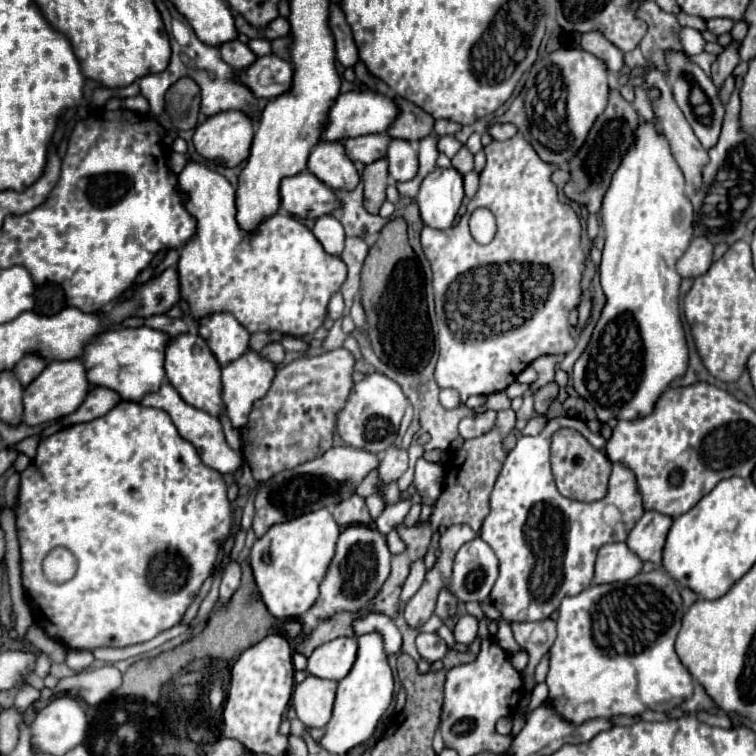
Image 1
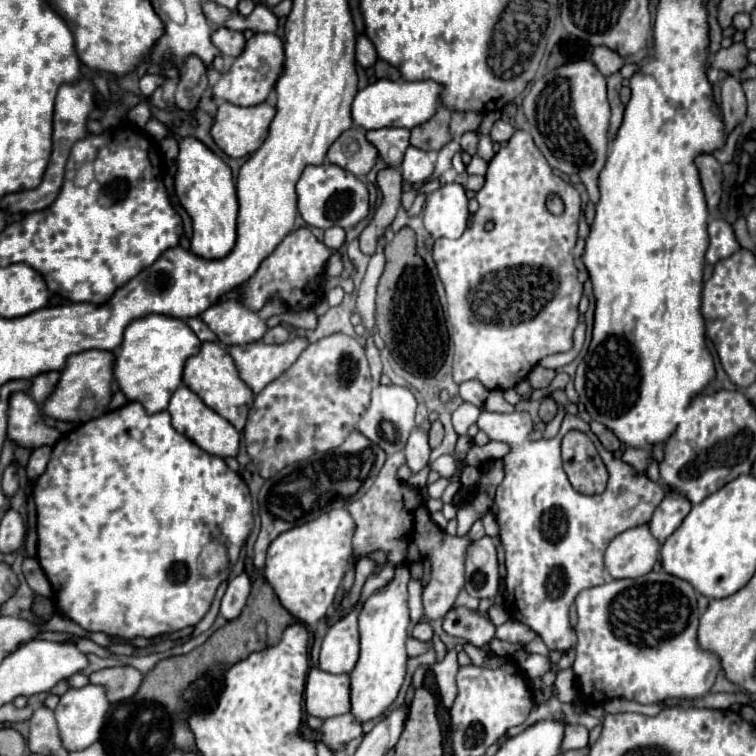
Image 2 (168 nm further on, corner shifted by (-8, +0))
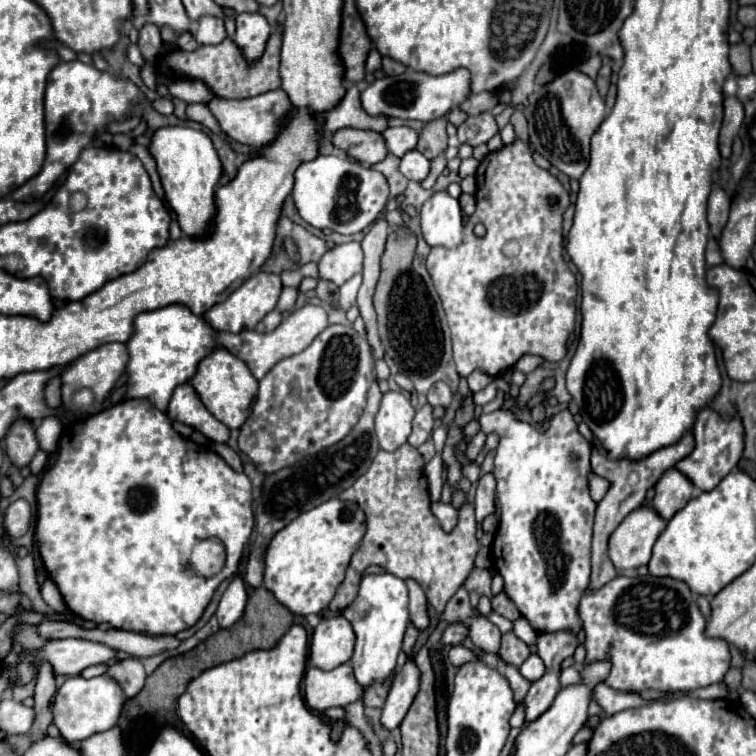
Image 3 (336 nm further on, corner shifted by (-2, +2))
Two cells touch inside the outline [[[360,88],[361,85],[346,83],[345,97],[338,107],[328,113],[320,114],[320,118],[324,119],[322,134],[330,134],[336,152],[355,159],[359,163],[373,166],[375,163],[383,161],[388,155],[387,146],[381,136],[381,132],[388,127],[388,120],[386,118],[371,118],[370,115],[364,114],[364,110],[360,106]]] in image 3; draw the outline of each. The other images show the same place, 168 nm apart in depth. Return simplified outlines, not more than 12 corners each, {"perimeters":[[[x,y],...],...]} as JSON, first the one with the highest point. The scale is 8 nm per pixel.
{"perimeters":[[[346,83],[338,107],[320,114],[323,135],[344,127],[383,132],[386,118],[360,106],[361,85]],[[381,132],[330,134],[340,154],[373,166],[388,155]]]}

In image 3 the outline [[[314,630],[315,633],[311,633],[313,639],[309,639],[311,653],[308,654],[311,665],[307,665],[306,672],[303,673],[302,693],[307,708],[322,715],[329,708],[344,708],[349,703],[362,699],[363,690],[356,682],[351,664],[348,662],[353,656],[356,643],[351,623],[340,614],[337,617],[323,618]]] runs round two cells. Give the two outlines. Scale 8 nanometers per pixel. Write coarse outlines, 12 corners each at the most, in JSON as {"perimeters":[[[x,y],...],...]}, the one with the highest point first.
{"perimeters":[[[342,614],[314,629],[309,663],[331,671],[353,656],[356,636]],[[349,662],[331,671],[307,665],[302,693],[320,715],[363,698]]]}

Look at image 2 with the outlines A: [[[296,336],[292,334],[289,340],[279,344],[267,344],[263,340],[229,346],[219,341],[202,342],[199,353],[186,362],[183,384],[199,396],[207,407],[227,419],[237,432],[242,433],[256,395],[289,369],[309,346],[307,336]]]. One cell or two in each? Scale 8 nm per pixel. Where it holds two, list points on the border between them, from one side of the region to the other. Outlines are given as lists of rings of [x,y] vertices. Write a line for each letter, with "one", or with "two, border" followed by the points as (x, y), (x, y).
A: two, border (226, 346), (225, 348), (234, 361), (240, 378), (255, 395)

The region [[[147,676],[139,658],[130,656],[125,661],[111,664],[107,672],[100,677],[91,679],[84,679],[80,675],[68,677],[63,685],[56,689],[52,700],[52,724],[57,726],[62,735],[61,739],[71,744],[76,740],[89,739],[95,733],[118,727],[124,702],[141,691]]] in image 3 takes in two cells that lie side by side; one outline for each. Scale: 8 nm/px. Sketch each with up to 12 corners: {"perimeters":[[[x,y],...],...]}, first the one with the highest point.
{"perimeters":[[[139,658],[111,664],[105,676],[123,698],[141,691],[148,675]],[[105,674],[68,677],[52,724],[68,744],[118,727],[124,702]]]}

